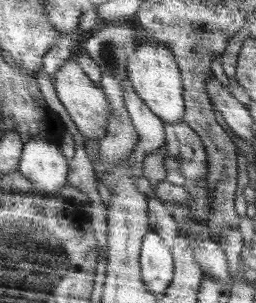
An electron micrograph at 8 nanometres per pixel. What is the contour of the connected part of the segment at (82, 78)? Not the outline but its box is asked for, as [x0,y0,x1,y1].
[54,57,112,140]

